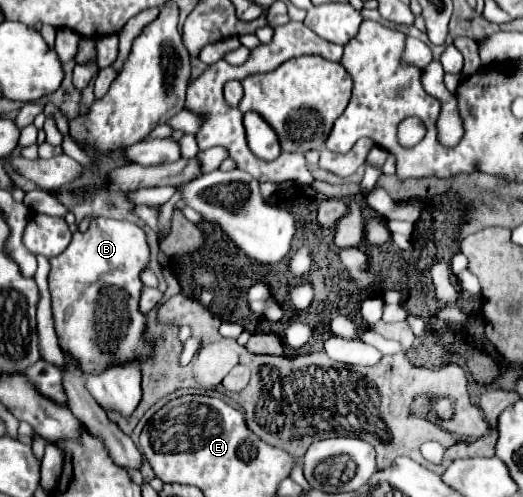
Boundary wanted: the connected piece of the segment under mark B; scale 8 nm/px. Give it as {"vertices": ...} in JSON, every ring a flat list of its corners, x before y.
{"vertices":[[93,217,85,233,75,233,69,247,51,259,49,291,55,317,55,331,59,345,67,349,75,361,79,361,83,373,99,373,101,369,135,359,137,355,151,353,151,347,143,341,145,315,139,311,141,279,139,273,149,265,149,245,145,233,129,221,113,221,104,217]]}

